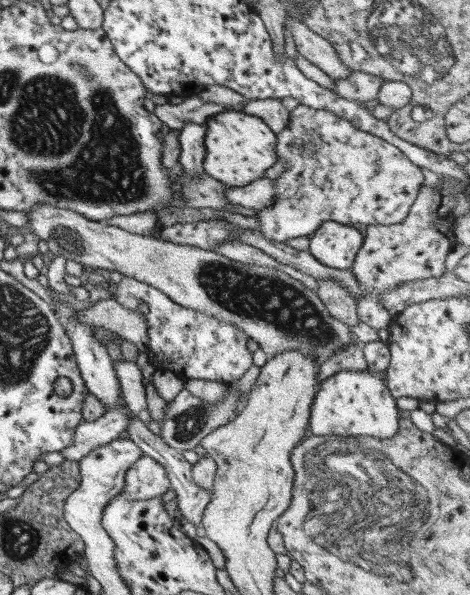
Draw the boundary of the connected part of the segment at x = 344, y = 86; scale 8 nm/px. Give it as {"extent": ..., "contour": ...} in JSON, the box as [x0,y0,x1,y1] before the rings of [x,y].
{"extent":[329,70,383,102],"contour":[[[353,70],[345,78],[332,80],[334,88],[329,91],[345,100],[367,102],[376,98],[383,81],[381,77]]]}

